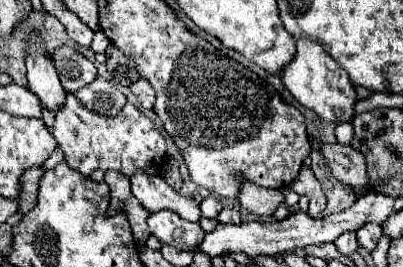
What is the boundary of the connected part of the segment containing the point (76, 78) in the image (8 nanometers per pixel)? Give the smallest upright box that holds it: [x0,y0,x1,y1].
[49,47,97,93]

